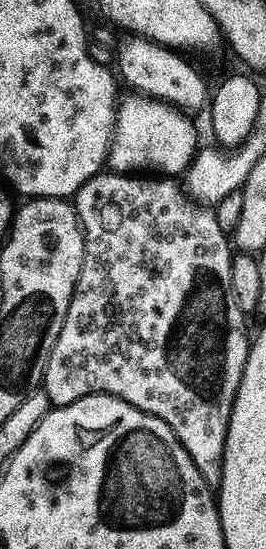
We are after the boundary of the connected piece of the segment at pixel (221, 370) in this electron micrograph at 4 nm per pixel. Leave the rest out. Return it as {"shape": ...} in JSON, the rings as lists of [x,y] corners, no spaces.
{"shape":[[[103,170],[98,175],[88,178],[84,186],[80,186],[72,197],[72,203],[78,220],[82,224],[82,233],[86,243],[86,253],[78,281],[72,294],[72,302],[68,306],[68,314],[64,318],[64,326],[56,338],[56,346],[52,346],[52,354],[48,358],[46,372],[42,375],[40,387],[47,392],[53,407],[59,408],[71,404],[85,396],[93,396],[95,392],[103,392],[106,396],[115,396],[156,418],[160,418],[174,431],[176,438],[188,450],[192,462],[196,462],[196,470],[211,486],[222,482],[222,451],[226,445],[226,435],[230,425],[230,415],[234,409],[234,399],[238,393],[238,381],[242,375],[242,365],[246,362],[248,336],[246,340],[247,313],[236,306],[236,294],[232,294],[232,244],[228,234],[216,222],[214,208],[199,202],[193,195],[185,196],[182,188],[174,178],[150,178],[145,180],[142,174],[119,174]]]}

